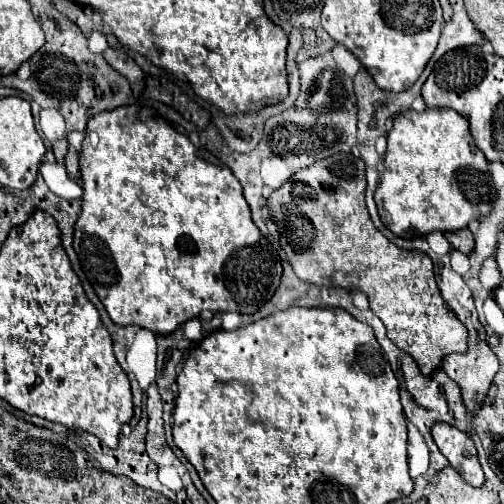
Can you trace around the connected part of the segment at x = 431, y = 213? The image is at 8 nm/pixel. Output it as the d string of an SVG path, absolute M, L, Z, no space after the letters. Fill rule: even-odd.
M427 108L425 112L407 110L395 116L393 128L387 132L387 154L381 172L381 184L375 192L375 202L385 216L387 228L401 238L425 236L433 230L449 232L467 228L471 220L479 220L491 212L491 204L497 198L487 160L475 146L469 122L461 114L449 108Z

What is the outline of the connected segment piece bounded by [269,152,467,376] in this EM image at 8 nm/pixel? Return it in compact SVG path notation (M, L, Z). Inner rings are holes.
M339 152L331 158L323 158L309 168L303 168L293 174L279 190L271 192L269 206L271 216L281 228L283 250L287 252L289 262L299 278L325 288L359 288L369 296L369 308L381 318L387 328L387 336L401 350L407 350L409 356L419 364L421 374L429 376L447 354L463 354L467 350L467 328L455 316L455 312L445 306L439 286L433 274L433 262L423 252L401 250L391 244L371 222L371 216L365 206L365 164L361 158Z

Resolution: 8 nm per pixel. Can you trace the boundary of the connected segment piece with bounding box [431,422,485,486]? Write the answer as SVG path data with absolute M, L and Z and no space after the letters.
M443 422L435 424L431 428L431 434L433 434L433 440L435 440L437 448L441 450L441 454L465 478L465 482L471 486L483 486L485 476L483 476L481 464L477 460L477 450L475 450L471 436L467 436L465 432L457 430L455 426L449 426Z

